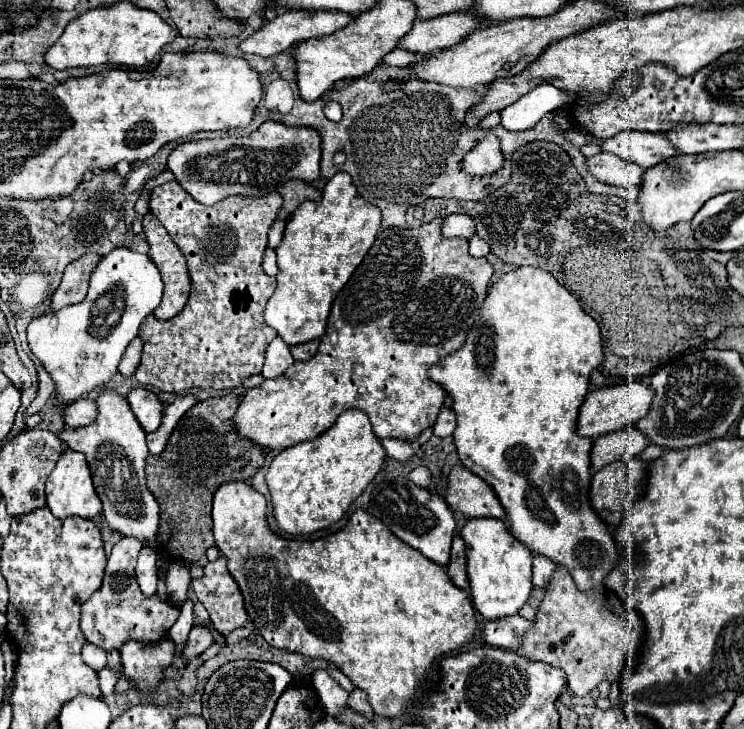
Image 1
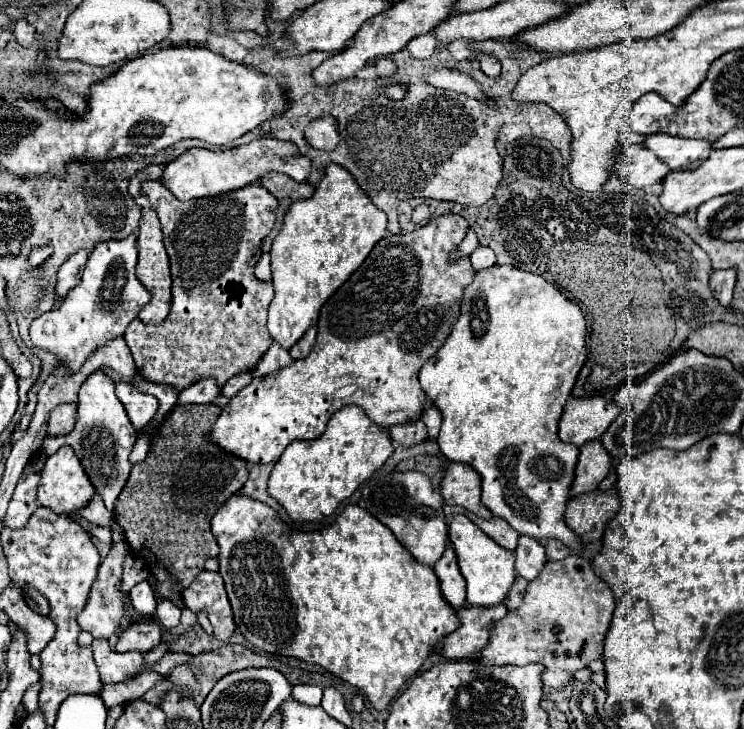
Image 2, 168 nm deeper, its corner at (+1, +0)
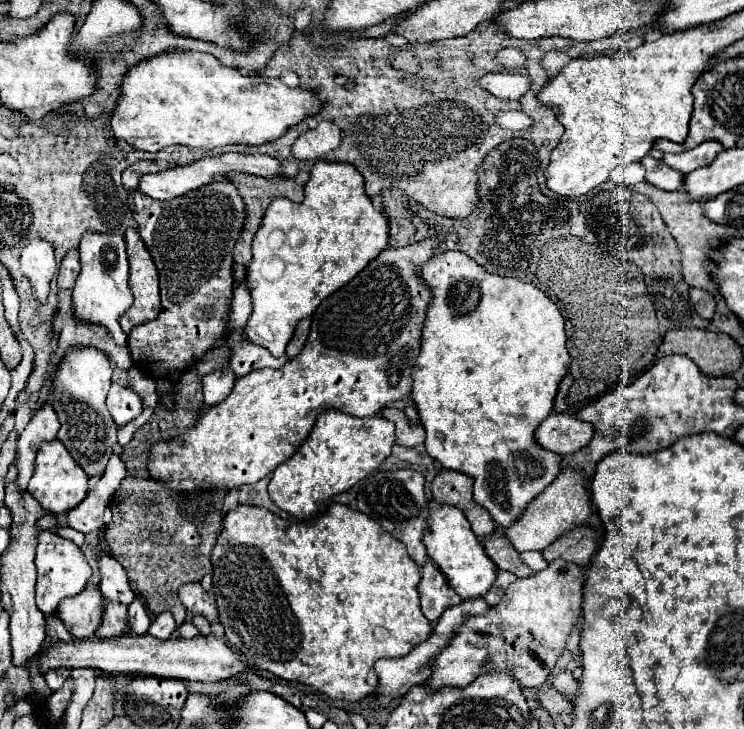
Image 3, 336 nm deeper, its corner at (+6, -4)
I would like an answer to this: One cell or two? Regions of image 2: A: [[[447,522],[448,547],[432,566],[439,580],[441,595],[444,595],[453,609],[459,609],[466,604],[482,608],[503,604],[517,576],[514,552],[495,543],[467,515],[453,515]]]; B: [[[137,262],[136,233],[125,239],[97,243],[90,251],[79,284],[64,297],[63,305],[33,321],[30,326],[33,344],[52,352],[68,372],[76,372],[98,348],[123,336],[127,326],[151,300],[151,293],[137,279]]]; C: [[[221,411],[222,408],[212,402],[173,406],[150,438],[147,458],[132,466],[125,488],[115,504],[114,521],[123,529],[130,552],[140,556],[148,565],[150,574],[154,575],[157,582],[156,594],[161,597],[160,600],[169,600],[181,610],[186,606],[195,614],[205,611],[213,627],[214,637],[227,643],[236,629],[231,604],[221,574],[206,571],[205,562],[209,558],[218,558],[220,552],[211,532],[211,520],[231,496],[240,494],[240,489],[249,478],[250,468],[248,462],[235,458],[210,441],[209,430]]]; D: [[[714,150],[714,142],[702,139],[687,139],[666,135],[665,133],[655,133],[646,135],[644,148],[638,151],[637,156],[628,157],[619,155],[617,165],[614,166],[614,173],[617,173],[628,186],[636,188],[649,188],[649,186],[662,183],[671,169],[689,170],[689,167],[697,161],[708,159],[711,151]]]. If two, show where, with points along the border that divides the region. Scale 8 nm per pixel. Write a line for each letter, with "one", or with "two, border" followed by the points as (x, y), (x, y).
A: two, border (449, 542), (456, 557), (458, 569), (465, 581), (466, 603)
B: one
C: two, border (204, 570), (201, 570), (180, 593), (182, 601), (186, 605)
D: two, border (644, 148), (648, 148), (671, 168)

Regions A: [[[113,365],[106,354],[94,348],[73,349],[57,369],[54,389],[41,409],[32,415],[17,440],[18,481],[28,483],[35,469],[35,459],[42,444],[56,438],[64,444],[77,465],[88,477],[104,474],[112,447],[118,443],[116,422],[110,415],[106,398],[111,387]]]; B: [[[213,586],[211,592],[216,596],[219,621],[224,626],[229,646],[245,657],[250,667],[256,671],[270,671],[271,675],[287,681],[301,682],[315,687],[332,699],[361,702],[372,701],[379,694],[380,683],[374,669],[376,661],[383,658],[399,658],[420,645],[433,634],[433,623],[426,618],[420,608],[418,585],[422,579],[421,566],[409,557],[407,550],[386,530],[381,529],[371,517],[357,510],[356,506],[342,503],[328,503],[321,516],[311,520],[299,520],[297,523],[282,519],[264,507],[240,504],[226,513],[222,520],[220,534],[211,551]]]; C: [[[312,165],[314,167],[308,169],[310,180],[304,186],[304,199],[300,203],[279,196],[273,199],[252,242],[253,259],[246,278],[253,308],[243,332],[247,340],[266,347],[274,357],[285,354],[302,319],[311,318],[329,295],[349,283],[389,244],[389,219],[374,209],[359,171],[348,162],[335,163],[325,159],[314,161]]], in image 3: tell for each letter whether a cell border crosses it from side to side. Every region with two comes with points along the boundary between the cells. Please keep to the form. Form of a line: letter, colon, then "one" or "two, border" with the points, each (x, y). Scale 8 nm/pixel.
A: two, border (49, 402), (56, 413), (60, 425), (57, 437)
B: one
C: one

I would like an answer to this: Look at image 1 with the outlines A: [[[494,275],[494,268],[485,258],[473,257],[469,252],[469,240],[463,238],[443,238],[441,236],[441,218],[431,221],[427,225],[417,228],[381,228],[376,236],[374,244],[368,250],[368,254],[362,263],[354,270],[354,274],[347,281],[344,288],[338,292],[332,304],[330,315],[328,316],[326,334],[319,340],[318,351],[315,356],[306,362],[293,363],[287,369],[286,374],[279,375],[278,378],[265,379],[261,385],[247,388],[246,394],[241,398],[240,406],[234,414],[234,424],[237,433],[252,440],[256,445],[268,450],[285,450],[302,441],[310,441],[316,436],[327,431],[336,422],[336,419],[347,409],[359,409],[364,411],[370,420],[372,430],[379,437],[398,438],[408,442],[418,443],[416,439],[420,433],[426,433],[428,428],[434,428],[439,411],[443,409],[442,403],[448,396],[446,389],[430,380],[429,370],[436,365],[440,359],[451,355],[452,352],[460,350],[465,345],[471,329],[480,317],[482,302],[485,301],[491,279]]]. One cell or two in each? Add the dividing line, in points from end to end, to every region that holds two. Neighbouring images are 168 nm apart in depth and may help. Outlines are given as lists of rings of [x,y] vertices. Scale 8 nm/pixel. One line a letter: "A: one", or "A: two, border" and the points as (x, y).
A: one

